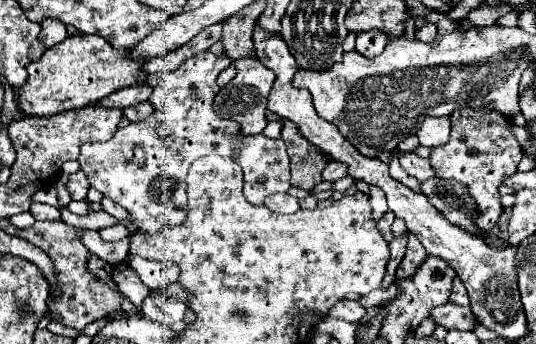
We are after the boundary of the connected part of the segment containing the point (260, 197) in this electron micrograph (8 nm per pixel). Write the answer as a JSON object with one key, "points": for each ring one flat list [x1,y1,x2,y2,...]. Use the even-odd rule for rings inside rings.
{"points":[[206,50,188,58,184,64,180,64,172,72,158,72,148,76,148,84,154,88,150,96,150,102,156,108,154,114,142,122,131,123,126,128,120,128,108,142,92,142,82,146,78,162,84,174,88,176,90,186,100,190,104,196,112,198,114,202,122,204,132,214,132,220,150,234,162,232,164,228,176,228,176,224,184,222,184,216,188,216,186,172,194,162,194,158,200,158,206,154,228,156,242,166,244,196,252,204,262,204,266,196,276,192,288,192,290,188,290,160,288,160,284,142,266,138,264,134,244,136,240,132,240,126,234,120,224,120,214,112,212,108,214,96,220,92,216,78,228,66,230,66,228,56,214,56,210,50]]}

